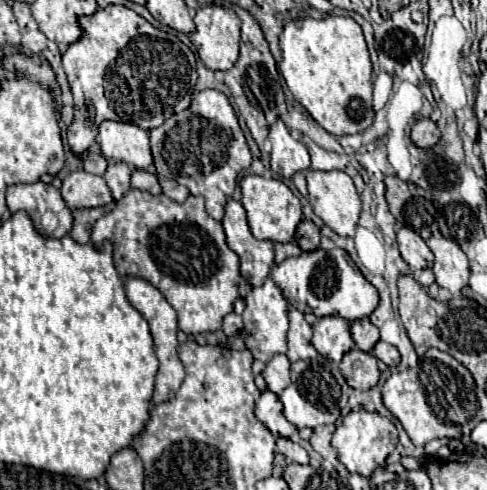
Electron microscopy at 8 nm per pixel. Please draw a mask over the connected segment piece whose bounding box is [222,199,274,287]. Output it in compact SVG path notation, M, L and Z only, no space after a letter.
M230 199L226 203L222 225L230 249L240 257L240 275L254 287L262 285L274 265L274 245L254 239L240 201Z

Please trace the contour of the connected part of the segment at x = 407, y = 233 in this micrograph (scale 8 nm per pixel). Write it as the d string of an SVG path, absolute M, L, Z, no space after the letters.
M400 227L398 229L398 245L400 245L400 255L402 259L410 265L412 271L422 271L434 265L434 255L424 243L424 239L410 227Z

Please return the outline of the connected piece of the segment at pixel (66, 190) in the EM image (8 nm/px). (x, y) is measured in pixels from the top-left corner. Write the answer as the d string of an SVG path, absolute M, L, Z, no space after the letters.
M84 169L72 171L64 181L62 181L62 197L66 205L72 209L82 209L82 207L102 207L112 203L110 189L106 181L98 175L86 173Z

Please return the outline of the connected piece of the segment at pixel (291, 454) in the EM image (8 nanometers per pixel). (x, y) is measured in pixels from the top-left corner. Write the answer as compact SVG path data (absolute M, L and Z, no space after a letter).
M278 439L276 441L278 451L286 457L286 463L300 463L300 465L308 465L308 453L304 447L300 447L298 443L292 443L290 439Z

